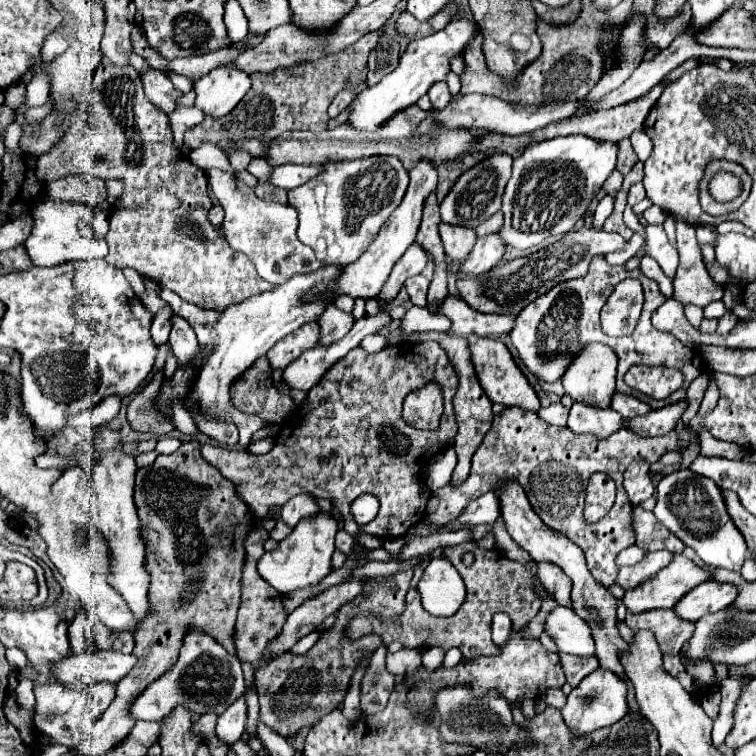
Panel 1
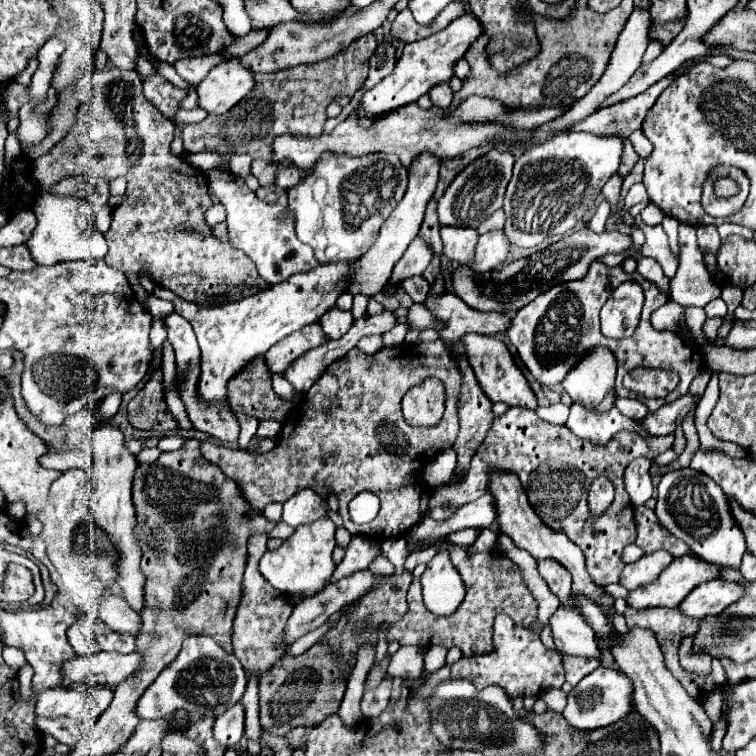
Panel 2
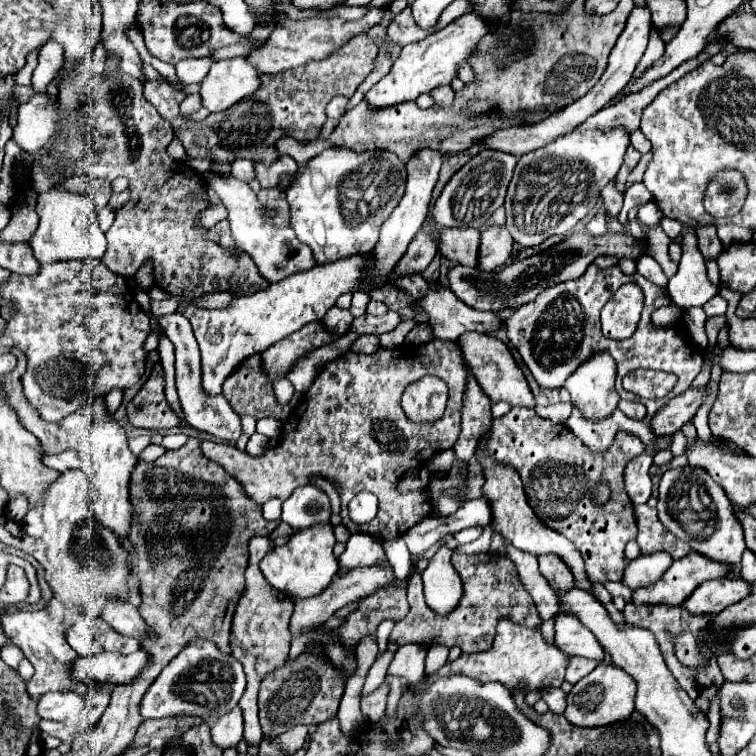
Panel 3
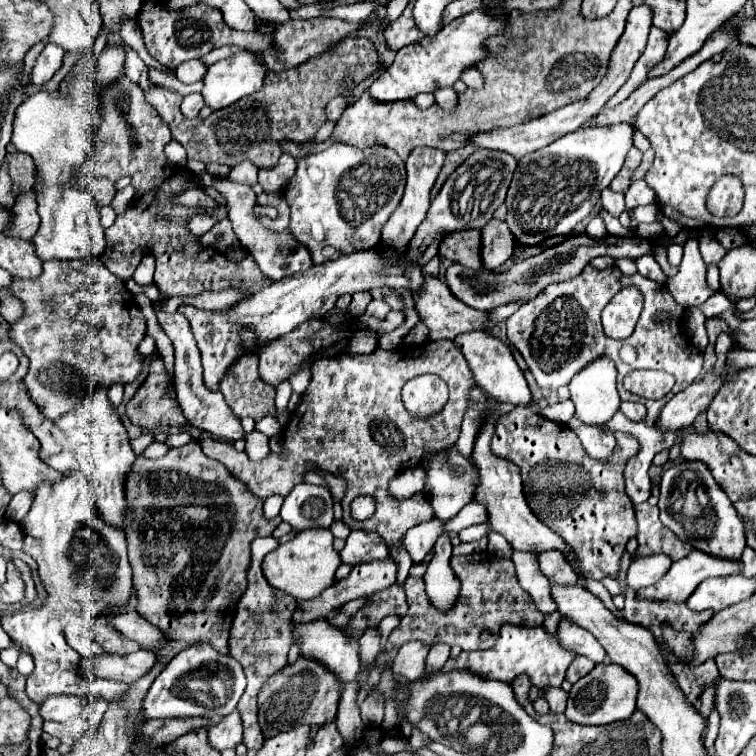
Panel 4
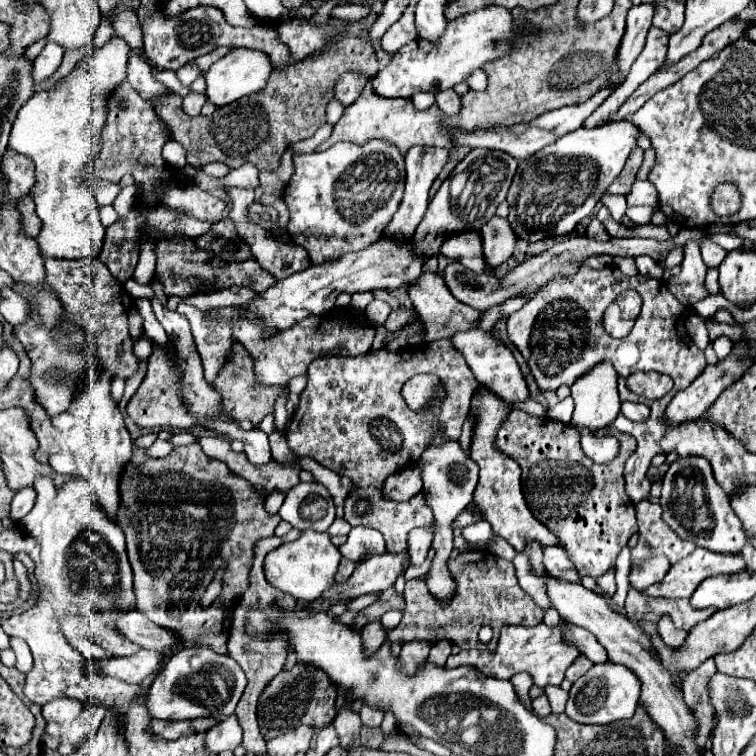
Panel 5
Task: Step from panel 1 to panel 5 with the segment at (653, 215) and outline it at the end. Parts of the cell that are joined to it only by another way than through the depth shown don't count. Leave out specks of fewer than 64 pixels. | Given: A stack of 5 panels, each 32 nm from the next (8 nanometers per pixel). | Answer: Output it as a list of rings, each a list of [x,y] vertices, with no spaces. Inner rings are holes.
[[[640,206],[640,208],[628,208],[628,210],[626,210],[626,216],[630,218],[630,222],[634,222],[634,224],[638,226],[638,224],[648,224],[652,212],[654,212],[654,208]]]

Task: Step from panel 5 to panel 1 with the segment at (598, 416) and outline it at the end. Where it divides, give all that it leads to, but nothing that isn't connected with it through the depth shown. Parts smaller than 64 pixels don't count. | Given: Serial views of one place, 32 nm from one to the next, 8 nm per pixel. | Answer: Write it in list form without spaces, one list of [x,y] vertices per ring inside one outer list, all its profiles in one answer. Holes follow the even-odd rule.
[[[588,344],[584,346],[574,362],[570,364],[570,368],[566,370],[564,378],[562,378],[562,386],[566,390],[566,394],[574,400],[574,402],[582,402],[582,404],[588,404],[588,406],[594,406],[594,408],[610,408],[610,402],[612,402],[612,396],[616,392],[614,388],[614,382],[616,382],[616,354],[610,346],[604,346],[604,344]]]

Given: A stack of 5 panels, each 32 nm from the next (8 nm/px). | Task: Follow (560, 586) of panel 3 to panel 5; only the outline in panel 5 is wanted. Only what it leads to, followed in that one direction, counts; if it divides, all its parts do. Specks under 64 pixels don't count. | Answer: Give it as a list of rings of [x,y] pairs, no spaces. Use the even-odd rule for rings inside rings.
[[[560,546],[544,548],[544,568],[550,576],[566,582],[580,582],[580,574]]]

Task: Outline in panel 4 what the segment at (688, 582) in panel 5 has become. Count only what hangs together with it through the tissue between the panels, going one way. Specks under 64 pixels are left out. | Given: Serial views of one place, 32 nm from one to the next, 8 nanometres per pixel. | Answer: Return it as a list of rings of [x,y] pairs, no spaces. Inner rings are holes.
[[[692,550],[684,560],[674,562],[660,582],[638,590],[638,596],[674,602],[688,600],[702,580],[712,576],[728,576],[740,570],[742,560],[720,560],[720,556],[708,556],[708,552]]]

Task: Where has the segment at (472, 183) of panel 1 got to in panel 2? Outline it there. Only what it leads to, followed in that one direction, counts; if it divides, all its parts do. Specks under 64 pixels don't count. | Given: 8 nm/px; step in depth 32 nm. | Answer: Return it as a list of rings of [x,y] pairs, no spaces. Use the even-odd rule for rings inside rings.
[[[492,148],[490,152],[482,154],[474,162],[470,162],[446,188],[442,198],[438,200],[438,222],[440,226],[468,226],[478,228],[488,216],[492,216],[498,208],[502,208],[504,192],[508,186],[508,180],[512,178],[516,158],[510,152],[502,152]]]

